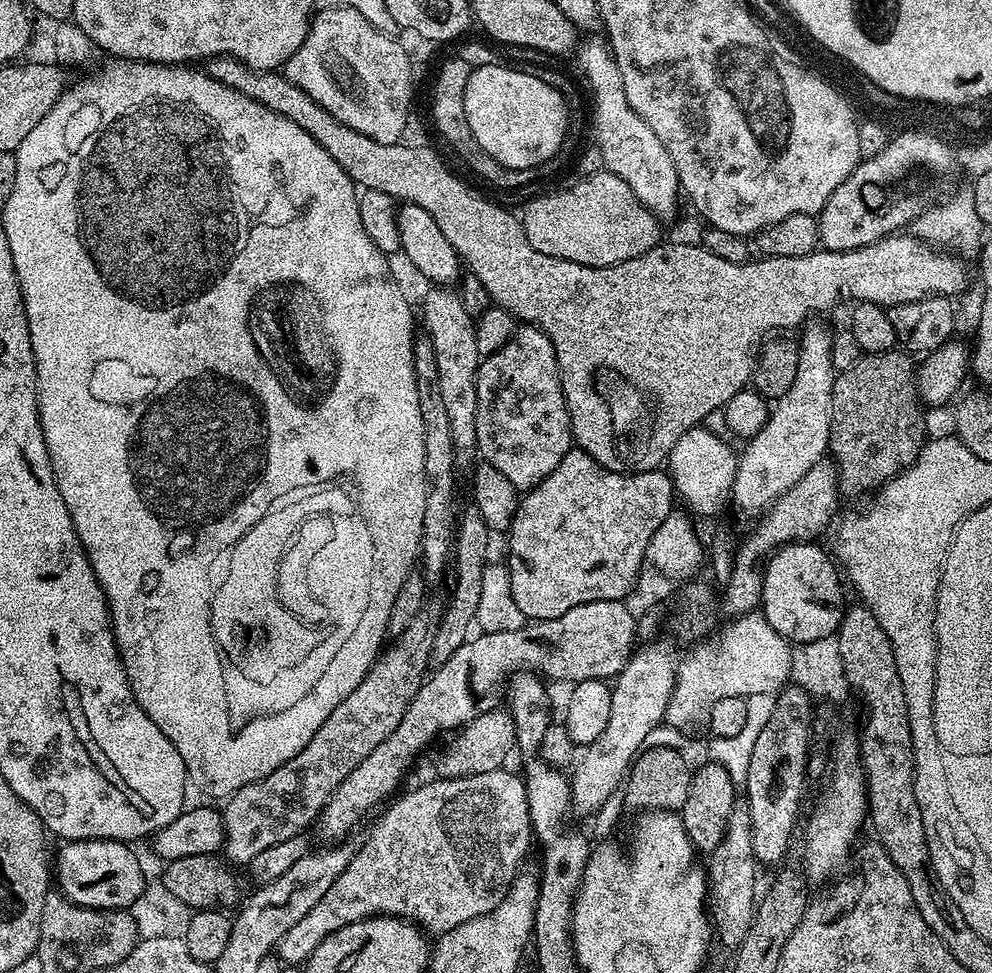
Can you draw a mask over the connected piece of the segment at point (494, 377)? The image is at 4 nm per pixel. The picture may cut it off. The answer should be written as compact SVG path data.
M517 327L515 334L494 354L483 357L476 375L478 386L478 446L479 459L506 474L517 490L538 486L550 474L554 474L558 462L574 446L572 423L566 406L566 398L560 381L560 367L550 338L540 328Z

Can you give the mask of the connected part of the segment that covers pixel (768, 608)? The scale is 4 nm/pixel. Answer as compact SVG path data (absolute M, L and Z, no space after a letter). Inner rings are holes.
M816 542L785 544L783 548L779 548L777 552L768 557L762 569L764 584L759 607L762 609L763 616L768 619L768 625L778 630L778 634L782 634L782 638L793 645L835 637L846 611L844 588L840 585L841 573L838 571L837 561L829 553L828 557L819 548L820 546Z

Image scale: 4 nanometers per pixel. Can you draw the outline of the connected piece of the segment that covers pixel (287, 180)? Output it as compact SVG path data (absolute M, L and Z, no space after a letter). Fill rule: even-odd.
M119 58L108 63L112 64L106 65L101 72L78 81L73 88L72 85L65 87L64 93L58 98L58 102L54 102L46 118L42 118L42 122L38 122L38 126L34 126L34 130L30 130L30 134L26 134L26 138L22 138L22 142L16 147L14 190L10 190L10 198L6 198L6 206L2 210L2 226L6 230L6 242L10 242L10 254L14 258L14 270L24 299L28 333L36 363L36 405L40 411L40 425L46 450L50 454L58 494L62 494L62 502L66 502L66 510L70 512L80 545L84 547L90 566L102 586L105 598L108 599L108 613L112 615L112 633L116 639L116 646L120 649L120 660L124 664L128 681L132 684L132 693L142 706L142 710L146 710L154 726L158 726L158 730L162 730L162 734L166 734L166 738L174 742L174 750L182 754L189 781L193 785L196 783L208 796L227 798L242 790L242 786L258 782L266 778L266 774L278 770L278 766L290 762L290 758L298 755L308 745L310 738L314 738L322 722L330 718L334 706L338 706L338 702L342 702L342 698L346 698L346 694L350 694L350 690L354 690L354 686L358 686L358 682L366 678L385 643L394 598L398 595L402 582L406 582L408 573L413 571L415 564L412 563L417 563L422 538L422 517L426 514L426 470L422 406L418 406L418 386L412 357L412 308L408 305L399 282L392 277L392 268L388 265L389 257L380 252L378 246L370 242L366 230L362 230L362 214L358 214L360 198L357 185L352 183L346 170L342 170L342 166L338 166L338 162L334 162L334 158L330 158L330 154L326 154L326 150L322 150L318 142L314 142L314 138L310 138L310 134L302 130L302 126L294 126L294 122L284 120L275 114L266 114L266 109L258 102L254 102L254 98L246 98L246 94L218 82L204 70L191 72L191 67L188 66L129 62ZM255 300L256 344L252 341L251 330L248 329L248 315L252 312L252 303ZM256 516L261 516L260 528L248 532L248 524L252 524ZM223 552L220 573L216 576L216 589L212 592L208 575L212 572L212 563ZM244 580L260 580L260 677L254 681L256 721L252 724L252 736L248 737L232 736L232 720L228 717L228 692L224 689L225 661L222 659L216 637L212 634L212 620L220 620L220 604L244 604L244 596L240 596L240 584L244 584Z

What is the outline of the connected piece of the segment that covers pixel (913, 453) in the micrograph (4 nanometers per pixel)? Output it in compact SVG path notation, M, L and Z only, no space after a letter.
M903 350L870 352L861 355L850 370L837 375L832 387L832 425L828 439L830 458L836 463L838 492L844 496L864 496L875 493L899 472L905 472L924 448L924 411L916 386L917 365L913 357Z

